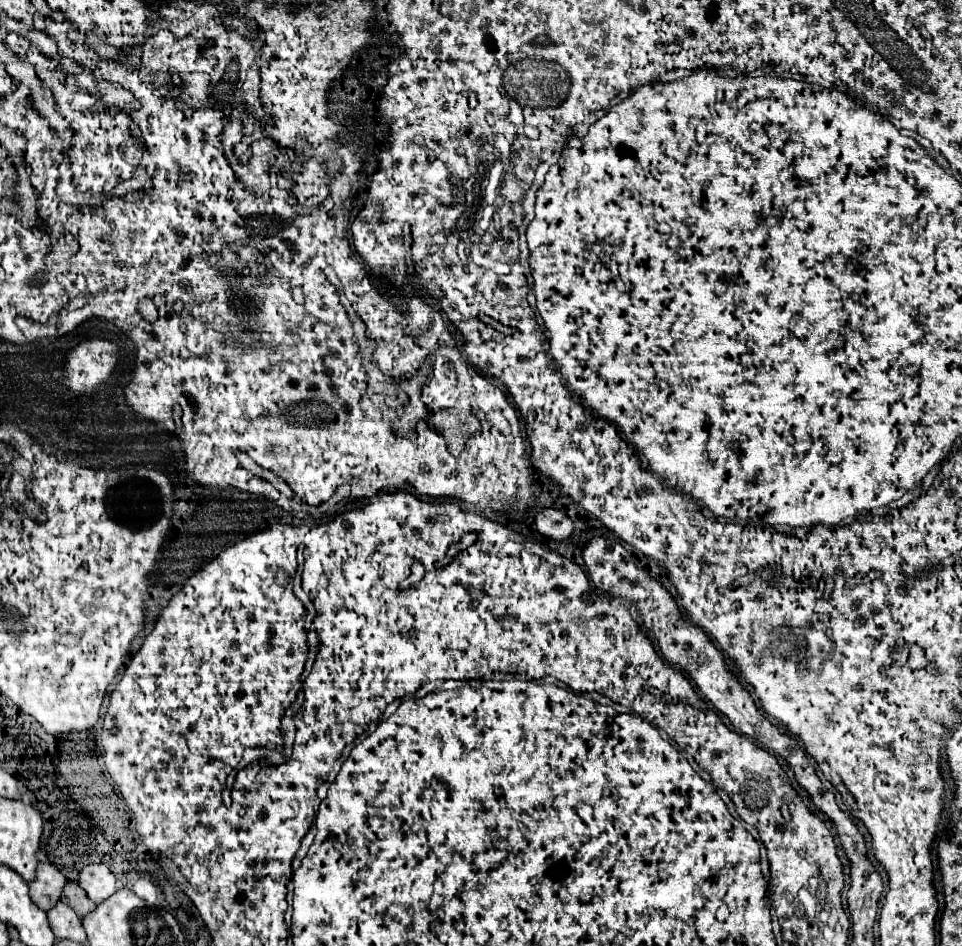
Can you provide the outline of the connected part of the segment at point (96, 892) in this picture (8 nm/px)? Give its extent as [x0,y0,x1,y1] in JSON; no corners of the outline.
[80,863,118,903]

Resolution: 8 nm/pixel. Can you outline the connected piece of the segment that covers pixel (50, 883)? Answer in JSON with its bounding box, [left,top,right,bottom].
[30,863,68,911]

